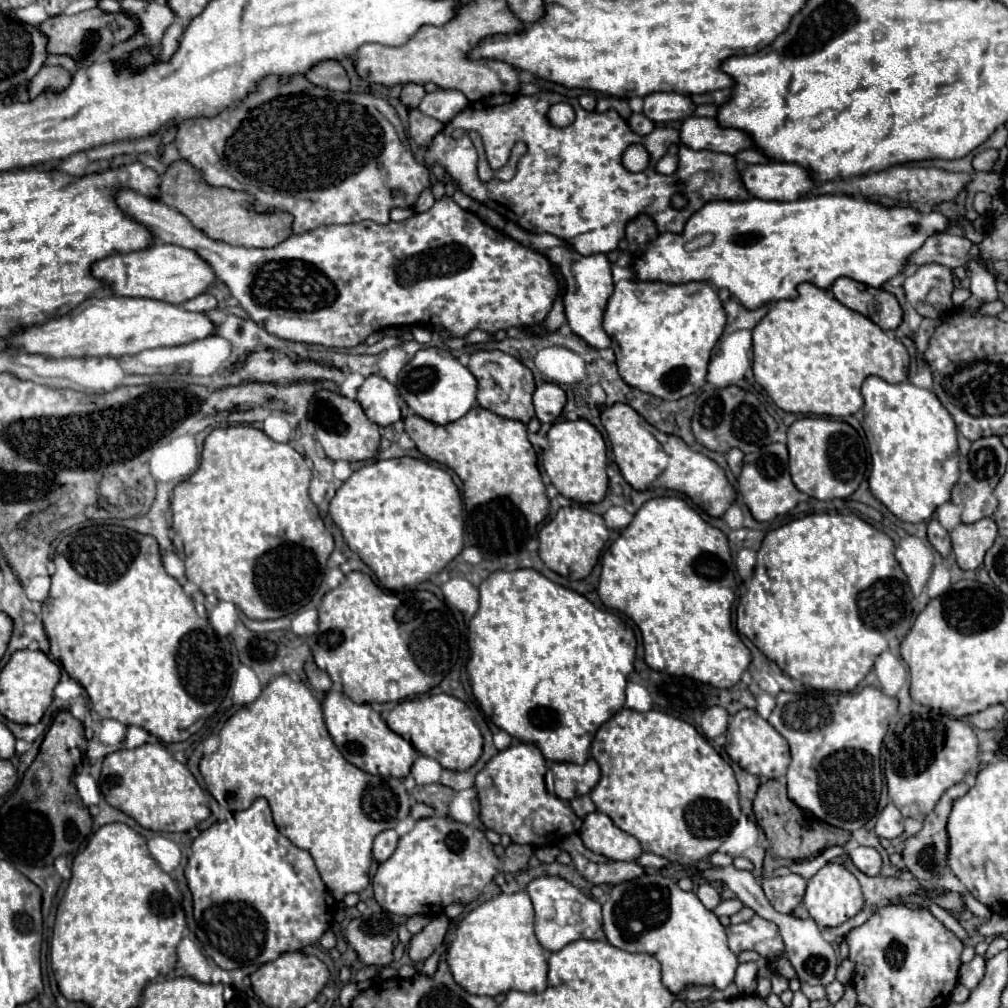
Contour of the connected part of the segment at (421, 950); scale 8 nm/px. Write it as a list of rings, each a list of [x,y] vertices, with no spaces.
[[[443,914],[435,916],[419,934],[415,934],[411,938],[411,942],[409,942],[409,958],[413,962],[427,960],[443,944],[447,928],[449,928],[449,920]]]

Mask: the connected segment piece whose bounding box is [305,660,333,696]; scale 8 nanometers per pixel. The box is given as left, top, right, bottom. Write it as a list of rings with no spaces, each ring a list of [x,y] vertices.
[[[313,660],[305,662],[305,674],[307,674],[307,680],[311,682],[311,686],[315,688],[315,692],[317,692],[319,696],[325,696],[325,692],[331,690],[333,682],[331,682],[329,674],[323,672],[323,670],[319,670]]]

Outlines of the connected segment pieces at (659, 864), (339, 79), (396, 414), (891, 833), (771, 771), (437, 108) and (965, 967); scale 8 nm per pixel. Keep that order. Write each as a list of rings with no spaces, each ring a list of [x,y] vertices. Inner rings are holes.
[[[645,852],[645,854],[641,854],[641,858],[637,860],[637,864],[645,866],[645,868],[651,868],[651,870],[661,870],[661,868],[665,868],[665,866],[669,864],[669,860],[661,858],[661,856],[657,856],[657,854]]]
[[[327,60],[319,62],[319,66],[313,66],[303,74],[311,84],[327,88],[327,90],[339,90],[339,92],[349,92],[349,78],[341,64],[337,60]]]
[[[373,374],[365,378],[357,392],[357,402],[361,404],[367,418],[377,426],[389,426],[401,420],[397,388],[383,376]]]
[[[887,804],[885,810],[881,812],[875,824],[875,832],[879,838],[887,838],[887,840],[893,840],[903,834],[903,816],[893,804]]]
[[[739,710],[731,722],[729,722],[729,730],[727,730],[727,742],[725,742],[725,752],[729,754],[729,758],[733,762],[737,762],[743,770],[747,770],[749,774],[755,776],[767,776],[767,778],[779,778],[785,776],[787,766],[791,762],[789,756],[789,746],[785,742],[785,738],[761,716],[757,716],[755,710]]]
[[[425,94],[419,110],[443,124],[451,122],[467,104],[451,104],[451,94]]]
[[[977,954],[969,964],[961,964],[959,982],[963,986],[967,986],[969,990],[973,990],[979,984],[979,980],[983,978],[983,974],[985,974],[985,958]]]

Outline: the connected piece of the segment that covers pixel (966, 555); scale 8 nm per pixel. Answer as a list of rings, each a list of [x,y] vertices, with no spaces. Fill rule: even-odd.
[[[979,520],[973,524],[959,524],[951,530],[953,556],[961,570],[975,570],[983,562],[985,552],[997,538],[995,520]]]

